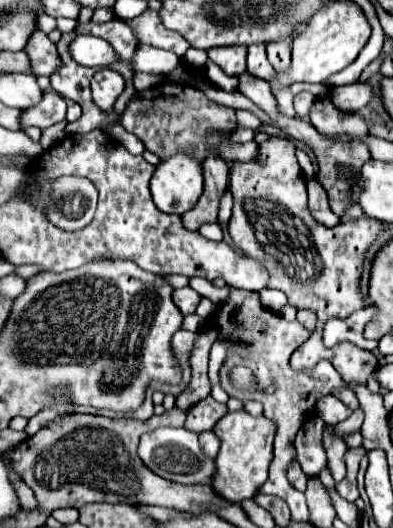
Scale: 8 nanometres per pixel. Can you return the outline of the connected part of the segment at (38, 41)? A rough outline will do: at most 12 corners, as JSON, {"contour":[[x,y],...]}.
{"contour":[[43,31],[25,47],[35,75],[49,77],[63,65]]}

